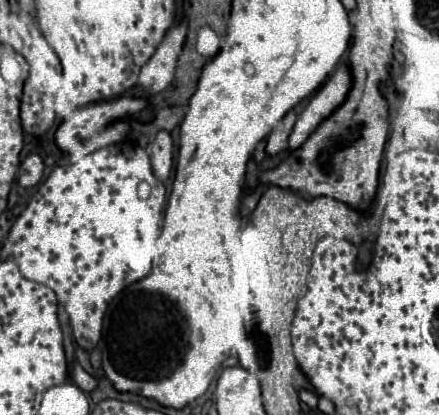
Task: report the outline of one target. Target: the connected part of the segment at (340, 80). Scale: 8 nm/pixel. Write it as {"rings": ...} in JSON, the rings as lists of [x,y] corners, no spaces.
{"rings":[[[346,63],[340,65],[332,73],[332,77],[318,89],[318,93],[308,101],[306,109],[300,113],[290,133],[288,149],[290,151],[298,149],[318,129],[318,125],[346,101],[348,93],[350,93],[350,65]]]}

